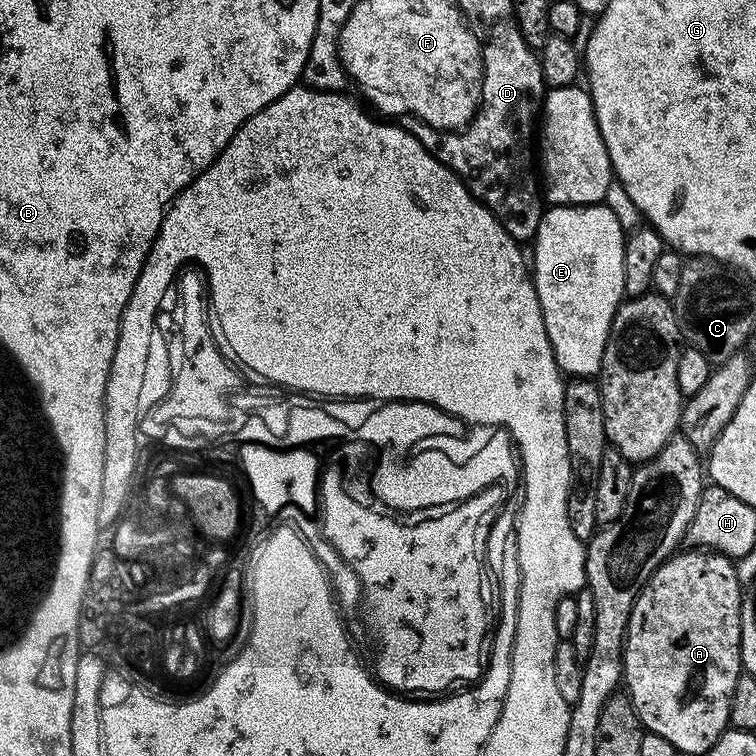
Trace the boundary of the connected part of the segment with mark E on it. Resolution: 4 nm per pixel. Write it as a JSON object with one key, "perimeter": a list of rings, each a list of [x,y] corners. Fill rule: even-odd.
{"perimeter":[[[604,202],[596,204],[586,204],[584,207],[549,207],[544,213],[542,222],[536,231],[536,238],[532,256],[530,252],[530,275],[536,286],[538,294],[538,302],[542,310],[542,318],[546,322],[546,334],[548,341],[552,347],[552,353],[556,359],[557,369],[561,373],[567,374],[572,378],[592,378],[597,375],[602,366],[602,358],[604,357],[604,347],[608,341],[608,331],[612,325],[614,314],[620,309],[624,295],[624,279],[622,278],[622,254],[624,253],[624,238],[626,232],[619,225],[618,218],[610,211]]]}

